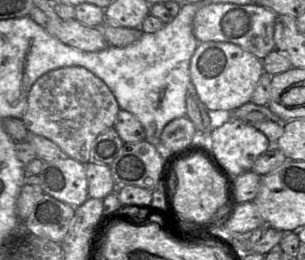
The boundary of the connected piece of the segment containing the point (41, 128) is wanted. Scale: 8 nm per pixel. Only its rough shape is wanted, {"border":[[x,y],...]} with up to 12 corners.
{"border":[[84,67],[39,77],[22,121],[91,160],[119,104]]}

